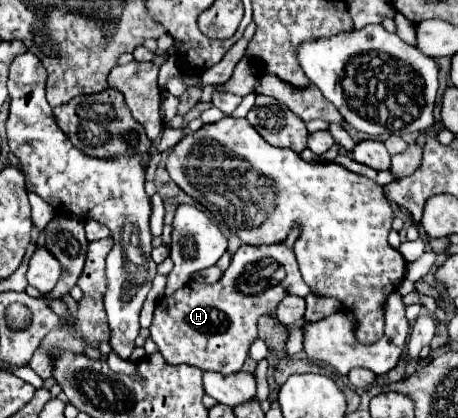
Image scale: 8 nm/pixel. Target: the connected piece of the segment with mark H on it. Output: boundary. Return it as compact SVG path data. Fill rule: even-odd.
M292 241L266 247L242 245L218 283L202 285L190 281L174 291L168 297L168 303L158 303L150 335L164 361L170 365L186 363L202 371L232 375L242 369L248 349L258 337L258 317L266 313L274 315L278 303L286 295L306 297L308 293L310 287L300 277L298 263L292 253ZM276 271L278 275L274 275Z

